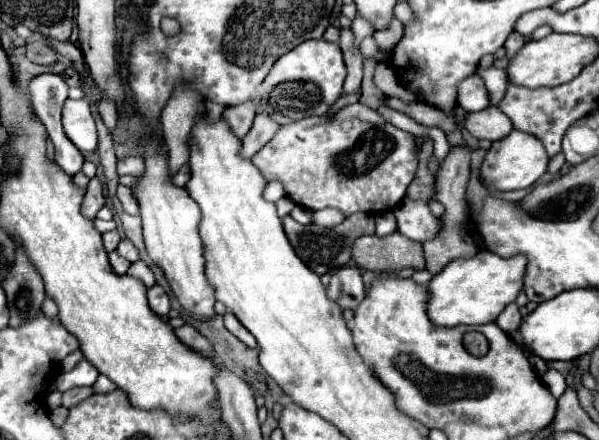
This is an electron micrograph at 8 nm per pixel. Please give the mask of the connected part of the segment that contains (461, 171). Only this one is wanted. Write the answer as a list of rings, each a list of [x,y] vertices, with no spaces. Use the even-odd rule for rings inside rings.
[[[455,148],[453,152],[447,154],[443,160],[437,178],[435,178],[435,200],[445,206],[445,212],[441,216],[441,230],[433,240],[423,242],[425,250],[425,260],[427,260],[427,270],[431,274],[437,274],[445,264],[457,258],[473,258],[479,252],[479,244],[475,236],[465,228],[467,222],[467,202],[465,202],[465,186],[469,180],[469,154],[463,148]]]

